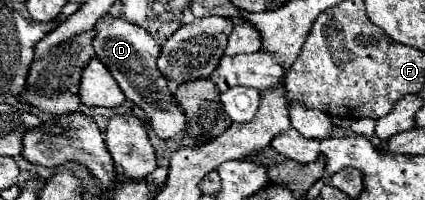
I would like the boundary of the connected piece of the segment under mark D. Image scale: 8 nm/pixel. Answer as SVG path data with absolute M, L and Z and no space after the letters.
M113 18L111 22L105 20L95 26L93 48L95 48L95 56L109 68L109 72L117 80L119 88L127 96L127 100L135 102L137 106L141 106L147 112L147 116L151 118L153 130L159 138L169 140L183 132L185 116L183 116L179 104L175 102L175 98L169 94L167 80L157 70L155 62L157 62L161 48L147 30L143 30L137 24L127 22L123 18Z

